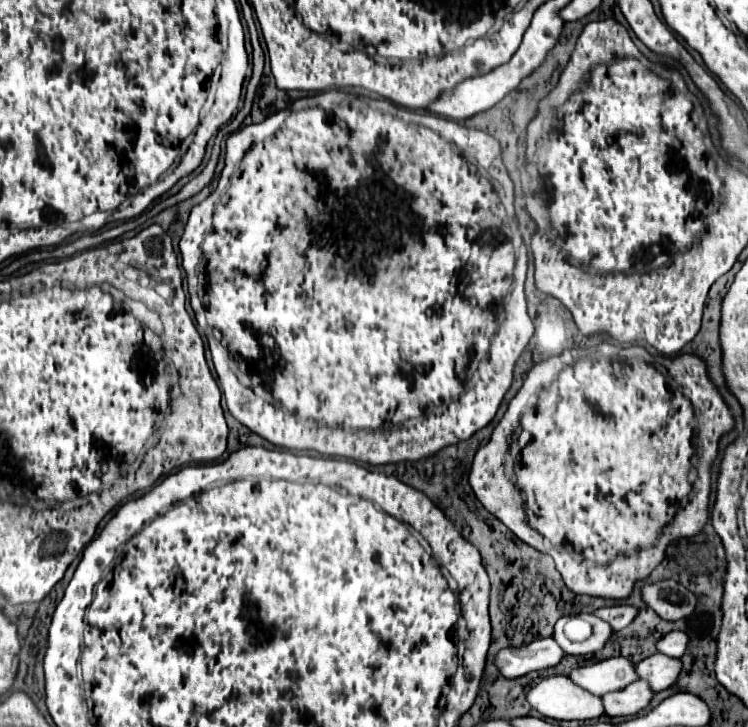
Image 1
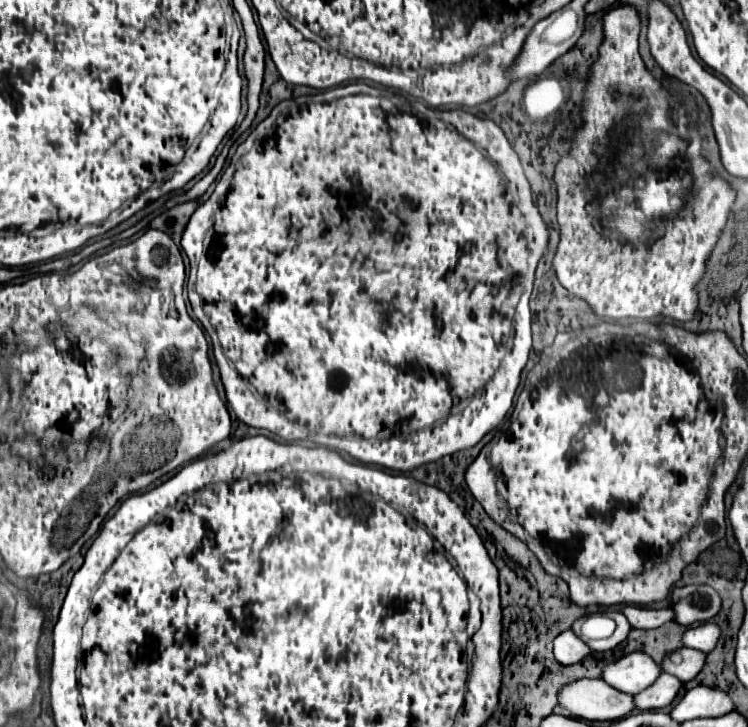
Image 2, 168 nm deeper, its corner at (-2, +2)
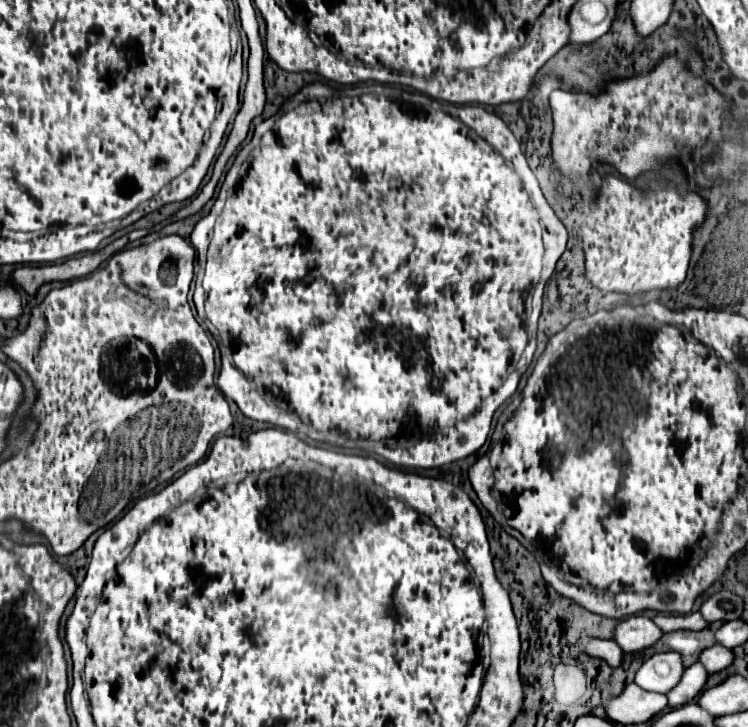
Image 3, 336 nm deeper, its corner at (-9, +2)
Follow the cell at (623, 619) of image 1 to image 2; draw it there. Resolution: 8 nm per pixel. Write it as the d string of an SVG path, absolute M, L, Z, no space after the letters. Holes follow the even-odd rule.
M627 605L627 607L623 607L623 613L635 629L657 629L657 627L675 619L675 613L673 613L671 607L651 609L651 607Z

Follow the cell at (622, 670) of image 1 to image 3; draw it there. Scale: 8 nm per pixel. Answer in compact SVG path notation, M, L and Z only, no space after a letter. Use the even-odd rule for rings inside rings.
M656 653L636 671L634 683L646 691L668 693L680 681L680 673L684 673L680 653Z

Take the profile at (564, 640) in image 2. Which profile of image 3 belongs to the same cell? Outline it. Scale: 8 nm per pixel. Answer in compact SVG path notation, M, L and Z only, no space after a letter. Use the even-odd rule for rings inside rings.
M590 637L588 641L582 643L582 653L590 655L590 657L604 659L612 667L620 665L620 661L622 661L622 649L612 639L594 639L594 637Z

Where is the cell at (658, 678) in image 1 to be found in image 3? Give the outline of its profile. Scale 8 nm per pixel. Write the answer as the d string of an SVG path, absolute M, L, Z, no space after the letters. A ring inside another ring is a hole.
M712 645L700 653L698 661L706 667L708 673L716 673L716 671L726 669L732 663L732 651L720 645Z

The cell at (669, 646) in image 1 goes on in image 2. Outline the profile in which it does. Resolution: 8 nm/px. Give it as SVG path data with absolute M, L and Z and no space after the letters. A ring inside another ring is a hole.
M705 623L695 629L687 629L683 635L683 643L685 643L685 647L709 653L717 647L719 637L721 637L721 629L717 629L715 623Z

